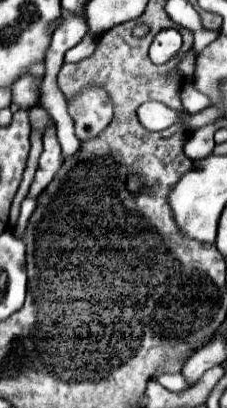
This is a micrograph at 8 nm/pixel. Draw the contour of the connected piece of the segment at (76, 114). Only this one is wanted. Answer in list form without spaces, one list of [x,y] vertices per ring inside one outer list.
[[[83,87],[81,93],[67,101],[67,107],[81,143],[95,139],[113,119],[113,101],[103,87]]]

